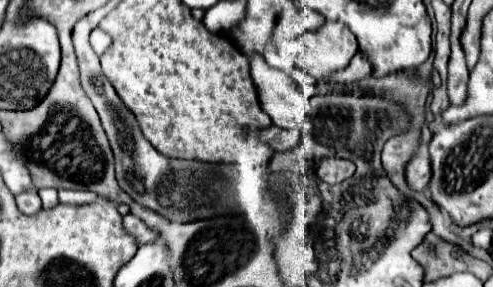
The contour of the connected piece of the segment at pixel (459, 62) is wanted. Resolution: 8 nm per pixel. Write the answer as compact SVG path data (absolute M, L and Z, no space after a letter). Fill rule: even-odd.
M452 16L452 56L448 63L447 92L451 104L461 105L466 102L466 80L470 76L466 66L466 54L462 50L462 30L466 26L464 16Z

